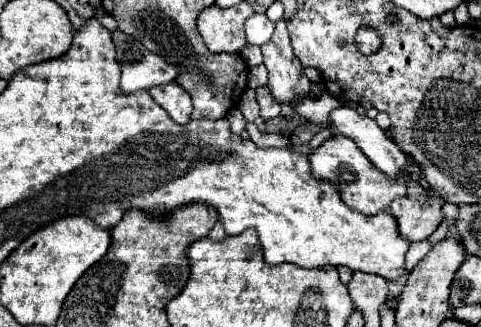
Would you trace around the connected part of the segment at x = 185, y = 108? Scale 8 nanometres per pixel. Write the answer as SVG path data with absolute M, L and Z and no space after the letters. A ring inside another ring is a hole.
M167 83L159 87L151 87L149 93L169 113L169 117L175 123L185 125L189 121L193 107L191 107L191 97L183 87L179 87L177 83Z

